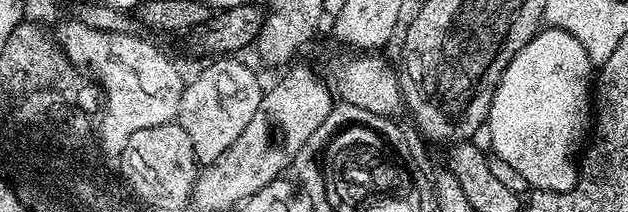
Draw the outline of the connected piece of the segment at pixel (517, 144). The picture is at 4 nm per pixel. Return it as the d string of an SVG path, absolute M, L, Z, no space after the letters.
M540 28L535 37L517 51L509 67L505 67L495 88L487 124L492 135L490 152L505 159L505 163L525 179L527 186L535 191L572 192L579 183L576 157L584 148L593 125L593 63L581 43L563 29Z

